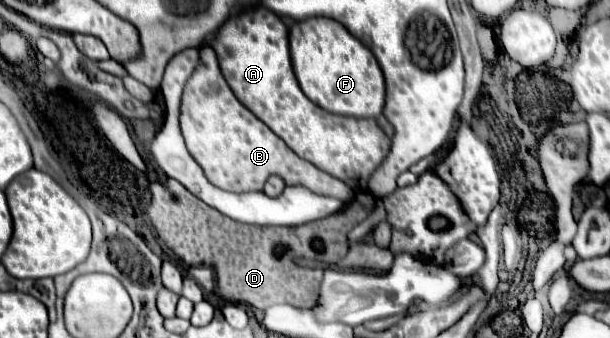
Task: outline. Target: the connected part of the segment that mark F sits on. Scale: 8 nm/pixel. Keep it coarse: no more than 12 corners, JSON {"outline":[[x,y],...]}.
{"outline":[[339,21],[289,29],[301,91],[329,113],[379,117],[379,63]]}

